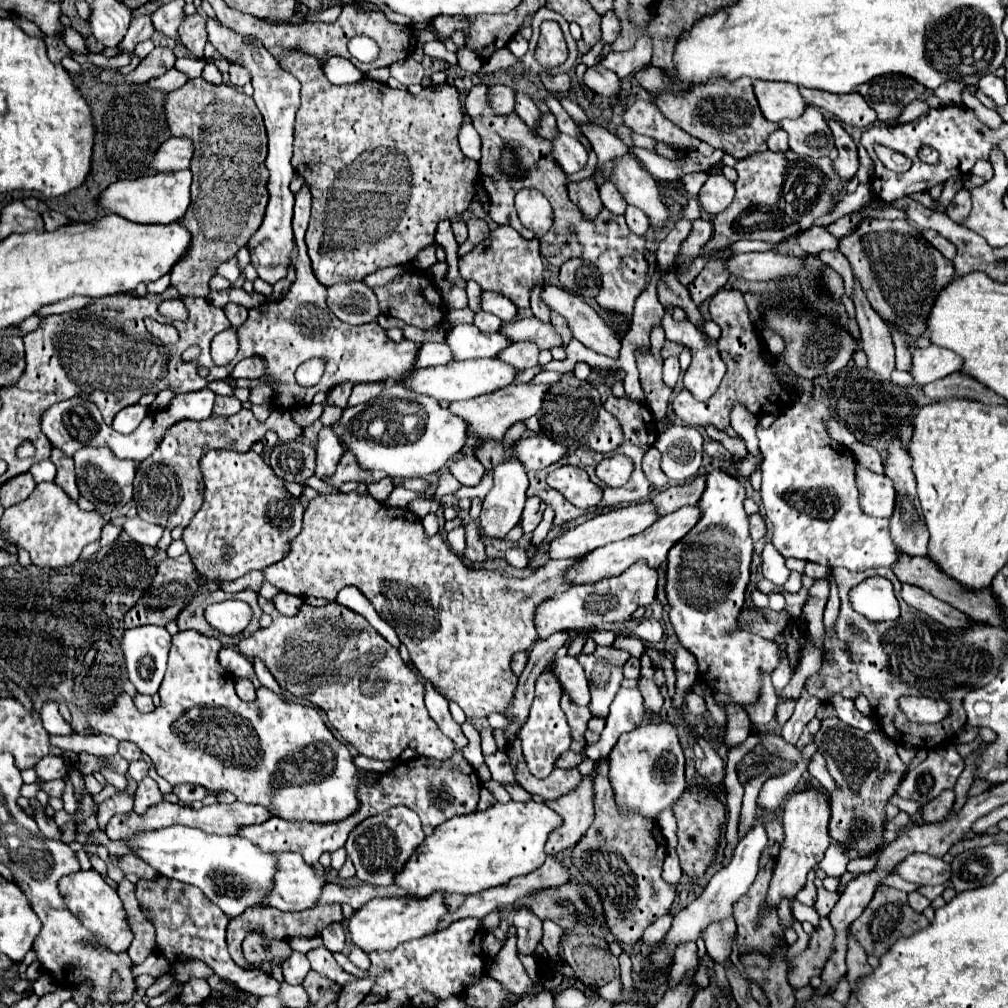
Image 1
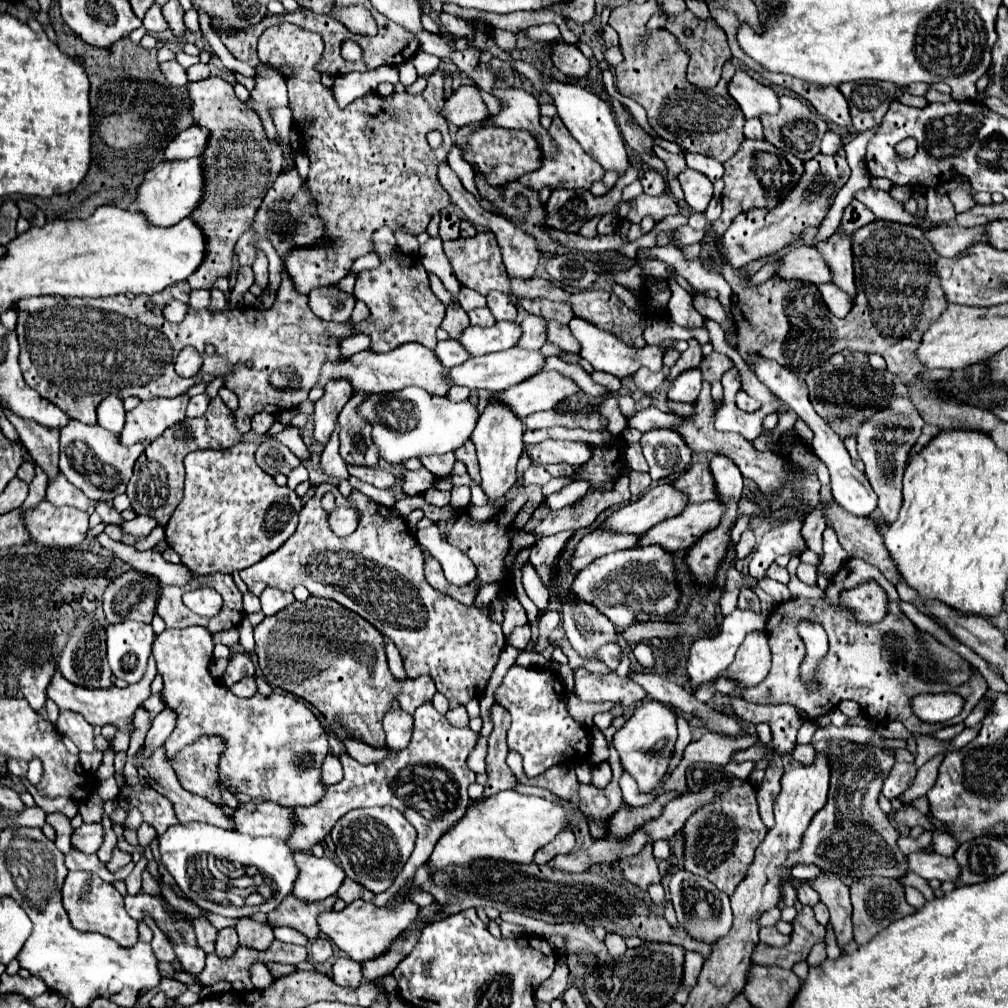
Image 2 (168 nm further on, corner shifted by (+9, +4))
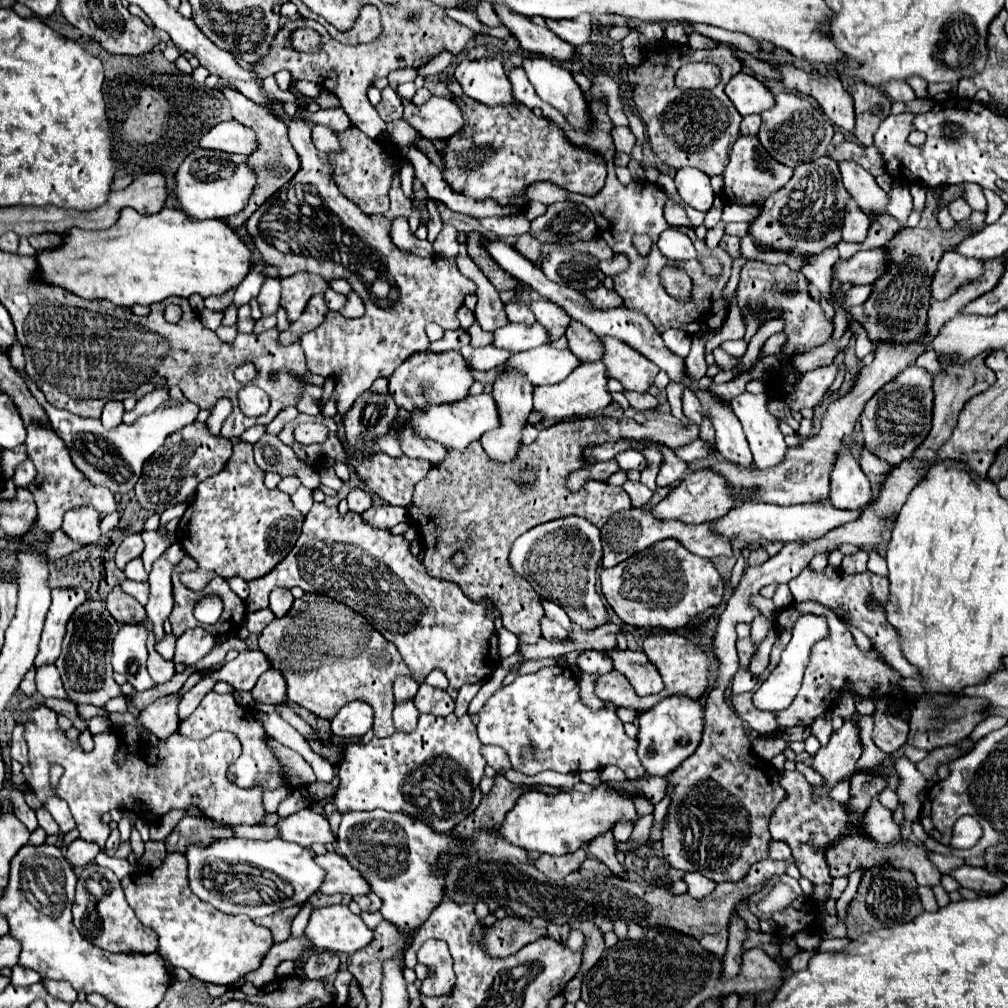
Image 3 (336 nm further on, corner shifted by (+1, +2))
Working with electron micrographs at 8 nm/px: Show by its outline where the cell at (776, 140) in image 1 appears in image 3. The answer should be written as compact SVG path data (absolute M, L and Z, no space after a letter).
M750 114L750 116L744 116L742 122L740 122L740 132L742 134L752 134L756 136L756 130L760 128L760 116L756 114Z

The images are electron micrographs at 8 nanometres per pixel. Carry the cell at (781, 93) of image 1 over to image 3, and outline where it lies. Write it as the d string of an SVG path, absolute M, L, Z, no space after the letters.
M734 74L726 84L726 96L742 116L762 114L774 106L774 96L770 90L748 74Z

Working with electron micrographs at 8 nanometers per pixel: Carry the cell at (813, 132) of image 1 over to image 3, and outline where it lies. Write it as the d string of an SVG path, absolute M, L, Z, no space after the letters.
M780 92L780 94L774 96L774 100L776 100L774 108L760 114L762 124L760 124L760 130L758 130L758 140L768 150L768 154L776 162L780 162L788 168L794 168L798 164L812 162L812 160L824 156L826 146L832 140L834 128L832 128L832 122L824 116L822 108L812 104L804 96L798 96L798 94Z

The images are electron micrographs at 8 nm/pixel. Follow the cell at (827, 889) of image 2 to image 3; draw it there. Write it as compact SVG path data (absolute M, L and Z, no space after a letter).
M796 770L782 772L782 786L788 792L788 798L776 808L776 812L772 816L770 834L774 840L782 840L792 848L792 856L798 860L796 866L802 876L806 876L812 884L824 884L830 880L824 852L828 846L832 846L840 838L848 836L848 830L852 828L850 816L844 810L844 804L840 804L828 796L816 798L812 792L812 786Z

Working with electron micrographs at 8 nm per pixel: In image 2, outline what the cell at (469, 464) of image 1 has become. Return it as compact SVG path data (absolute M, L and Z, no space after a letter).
M448 452L448 454L442 454L442 456L422 456L420 460L434 476L450 476L452 468L456 464L454 452Z

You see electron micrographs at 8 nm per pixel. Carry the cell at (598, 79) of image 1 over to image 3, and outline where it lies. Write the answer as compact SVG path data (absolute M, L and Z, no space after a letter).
M492 4L492 8L498 14L502 26L508 28L508 32L520 42L524 50L552 60L568 60L574 56L574 46L560 42L560 38L556 38L556 34L552 34L548 28L534 24L522 14L516 14L510 6Z

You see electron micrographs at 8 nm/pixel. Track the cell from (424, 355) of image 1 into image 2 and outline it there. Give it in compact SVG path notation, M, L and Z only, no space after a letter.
M456 340L438 342L434 348L434 354L442 362L444 368L450 368L450 366L456 366L456 364L462 364L464 360L468 360L468 352Z

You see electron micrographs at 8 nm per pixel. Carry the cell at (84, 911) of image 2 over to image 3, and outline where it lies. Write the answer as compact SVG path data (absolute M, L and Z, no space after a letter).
M88 864L78 876L76 900L74 900L74 926L78 932L88 938L94 946L106 952L124 952L124 954L152 954L156 950L156 934L144 926L134 910L128 906L120 880L108 868L98 864Z

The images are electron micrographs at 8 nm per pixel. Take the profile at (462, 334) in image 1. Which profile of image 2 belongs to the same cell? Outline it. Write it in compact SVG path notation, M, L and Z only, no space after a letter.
M496 322L490 328L468 326L458 336L458 342L464 346L464 350L468 350L468 354L482 356L512 348L518 338L520 338L520 326L516 322Z

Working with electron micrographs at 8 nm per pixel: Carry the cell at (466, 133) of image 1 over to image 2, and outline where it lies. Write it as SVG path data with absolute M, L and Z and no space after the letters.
M502 78L496 82L496 92L492 92L496 98L502 100L504 110L498 116L488 116L488 119L466 124L464 128L458 128L456 144L468 144L468 138L472 132L478 132L488 125L503 126L504 128L516 128L516 130L528 130L544 156L554 156L558 152L556 142L548 134L548 130L540 124L540 102L526 90L508 86Z

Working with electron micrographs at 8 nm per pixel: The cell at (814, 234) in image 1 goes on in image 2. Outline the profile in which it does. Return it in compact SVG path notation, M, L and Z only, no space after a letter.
M832 234L828 240L818 242L816 250L826 260L832 272L832 282L854 298L856 286L854 286L854 272L852 272L852 236Z

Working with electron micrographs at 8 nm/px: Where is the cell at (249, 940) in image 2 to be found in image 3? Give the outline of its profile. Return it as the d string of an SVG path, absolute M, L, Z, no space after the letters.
M300 904L290 906L290 908L282 908L276 914L270 914L266 918L258 918L254 922L270 928L272 930L272 936L276 938L276 944L278 944L278 942L284 942L284 940L290 938L290 924L292 924L294 916L300 912L300 908L302 908Z

